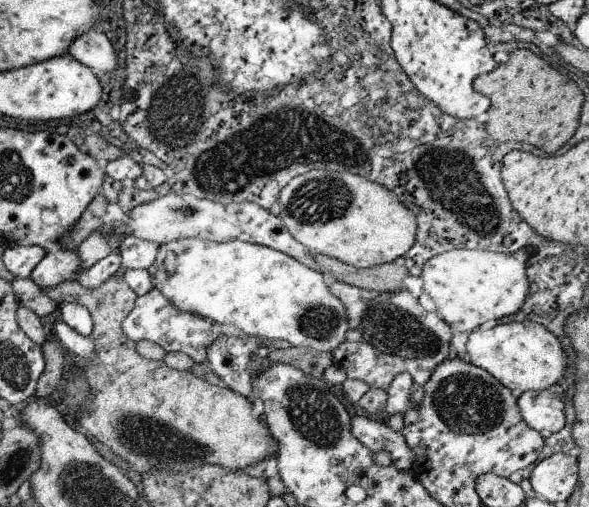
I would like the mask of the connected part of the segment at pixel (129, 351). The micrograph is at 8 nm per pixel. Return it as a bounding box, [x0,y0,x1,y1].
[42,267,278,475]

